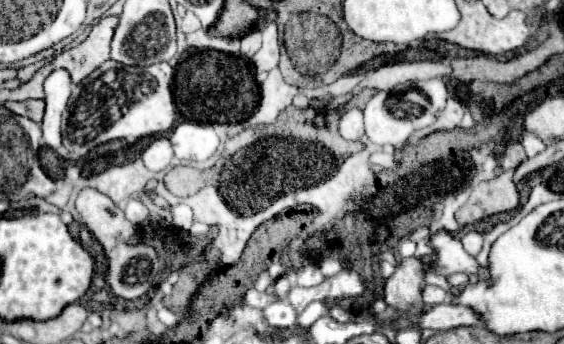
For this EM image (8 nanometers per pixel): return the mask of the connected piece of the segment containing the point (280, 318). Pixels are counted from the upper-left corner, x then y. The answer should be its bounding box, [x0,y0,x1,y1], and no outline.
[265,300,297,328]

